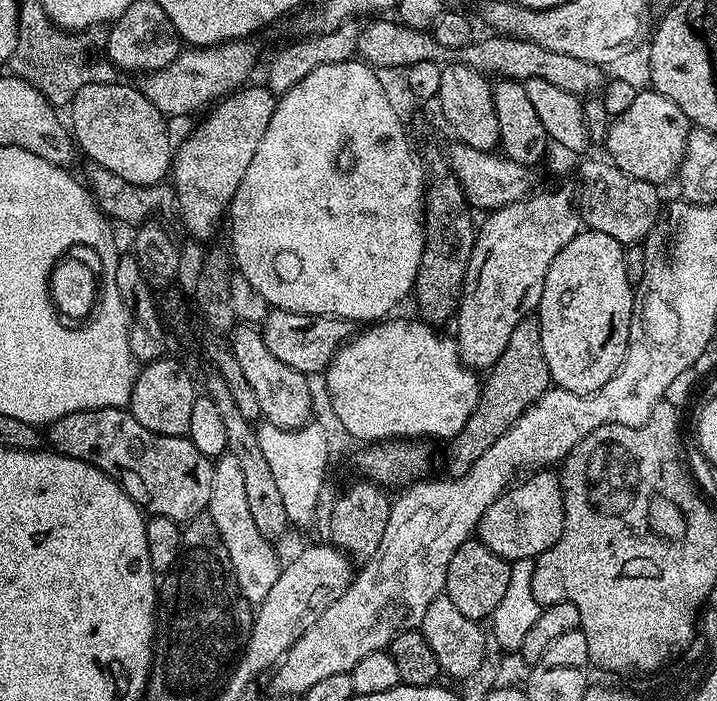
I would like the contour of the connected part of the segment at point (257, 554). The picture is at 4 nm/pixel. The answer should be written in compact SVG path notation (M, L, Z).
M227 454L219 457L214 464L214 486L210 490L210 502L206 509L226 542L226 554L234 566L236 581L240 592L249 604L258 606L270 594L274 582L278 582L282 560L276 557L273 541L262 538L258 526L254 526L254 517L250 515L250 505L246 503L246 485L242 479L242 466L238 458Z

